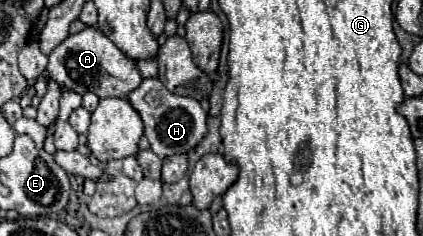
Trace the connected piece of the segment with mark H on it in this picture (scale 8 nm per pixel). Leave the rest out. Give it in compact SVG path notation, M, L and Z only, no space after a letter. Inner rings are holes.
M158 77L152 79L144 79L140 83L138 89L134 89L128 95L128 101L132 103L132 107L140 113L142 121L144 121L144 131L146 137L150 141L150 149L160 157L170 157L176 153L188 153L190 149L194 149L208 133L208 125L206 125L206 111L200 107L198 101L194 101L192 97L178 97L174 93L170 93L162 81L158 81Z

